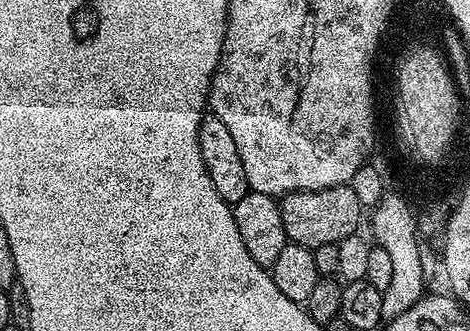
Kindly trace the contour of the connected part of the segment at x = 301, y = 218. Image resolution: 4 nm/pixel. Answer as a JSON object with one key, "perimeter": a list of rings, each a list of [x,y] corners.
{"perimeter":[[[328,187],[314,191],[292,191],[279,199],[283,229],[288,242],[298,243],[310,249],[329,247],[342,243],[347,237],[358,234],[363,208],[359,197],[355,197],[355,189],[344,187]]]}

